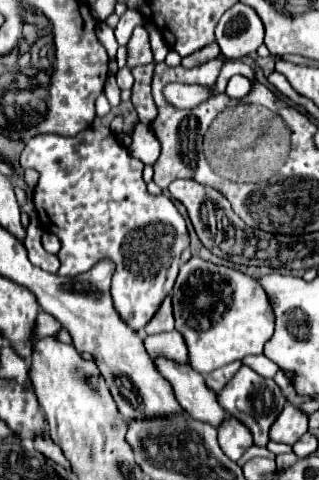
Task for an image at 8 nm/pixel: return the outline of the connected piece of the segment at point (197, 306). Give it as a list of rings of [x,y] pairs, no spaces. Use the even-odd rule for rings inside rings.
[[[192,257],[180,267],[172,305],[176,329],[182,331],[188,345],[188,363],[202,375],[236,359],[244,359],[246,355],[262,353],[264,343],[274,331],[274,313],[258,281],[240,271],[208,263],[200,257]],[[222,301],[224,307],[218,319],[214,319],[214,309]]]

